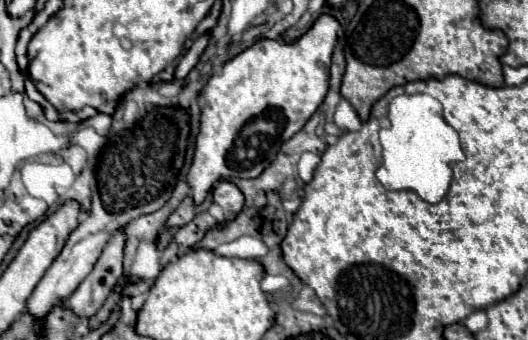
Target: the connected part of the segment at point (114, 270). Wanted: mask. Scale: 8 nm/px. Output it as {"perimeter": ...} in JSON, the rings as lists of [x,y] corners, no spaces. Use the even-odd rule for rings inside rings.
{"perimeter":[[[118,231],[102,249],[94,269],[88,273],[88,277],[80,283],[80,287],[74,291],[74,295],[66,301],[66,307],[78,315],[78,317],[92,317],[106,297],[110,295],[112,287],[118,281],[118,275],[122,275],[122,251],[124,251],[124,233]]]}

